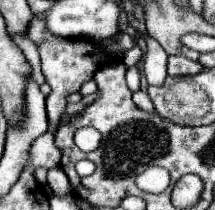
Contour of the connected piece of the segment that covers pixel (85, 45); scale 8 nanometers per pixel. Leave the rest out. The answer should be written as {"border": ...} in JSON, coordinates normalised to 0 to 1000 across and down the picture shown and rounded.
{"border":[[[167,76],[140,105],[130,133],[130,181],[177,219],[186,276],[195,276],[195,343],[214,362],[214,390],[242,419],[242,448],[214,467],[214,524],[223,524],[228,619],[256,629],[270,595],[270,562],[288,552],[298,514],[307,514],[307,457],[335,438],[363,438],[372,410],[409,381],[437,371],[437,343],[456,324],[474,324],[484,305],[512,295],[558,295],[549,267],[493,248],[465,210],[437,210],[409,181],[288,181],[288,171],[242,171],[242,152],[223,152],[214,133],[214,95]]]}

